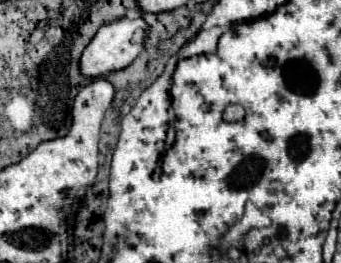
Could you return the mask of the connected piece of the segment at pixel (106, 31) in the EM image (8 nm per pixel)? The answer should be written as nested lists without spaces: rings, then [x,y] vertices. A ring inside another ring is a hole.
[[[127,17],[103,25],[81,55],[81,75],[95,79],[125,69],[143,51],[143,43],[133,43],[135,31],[143,27],[147,27],[143,19]]]

